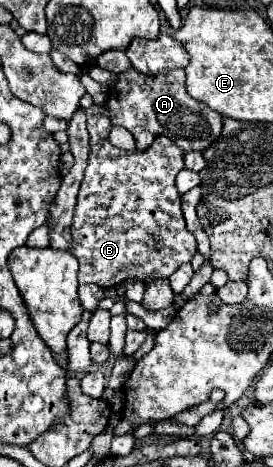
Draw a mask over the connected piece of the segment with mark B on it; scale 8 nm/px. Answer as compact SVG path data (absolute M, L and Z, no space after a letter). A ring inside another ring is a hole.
M88 118L90 132L90 160L84 180L78 192L78 204L74 210L74 222L70 226L72 242L70 254L76 256L80 270L80 284L98 284L100 288L116 288L118 284L136 278L152 282L156 278L168 278L180 266L192 260L196 254L196 238L186 230L180 210L180 194L174 178L184 168L184 152L168 138L158 138L146 152L128 152L114 148L106 138L106 118Z

